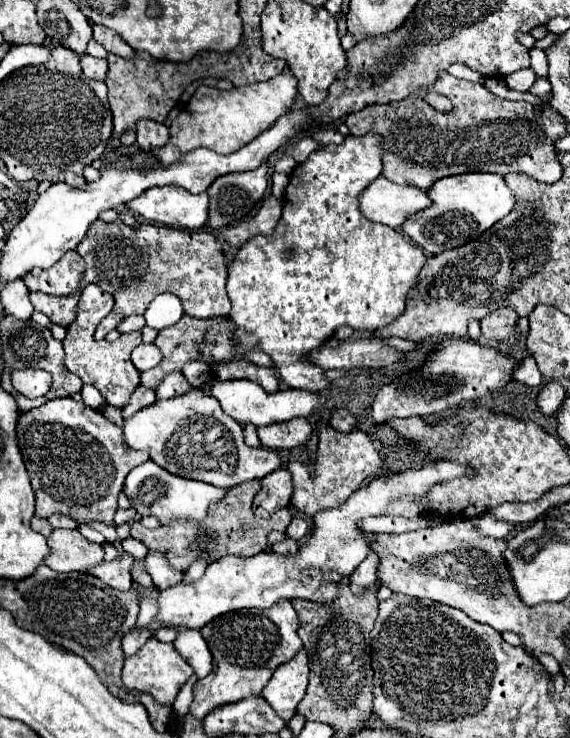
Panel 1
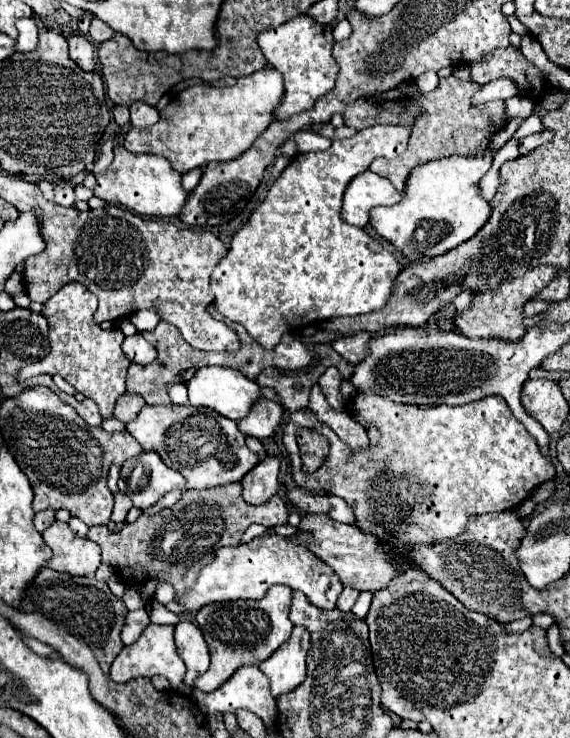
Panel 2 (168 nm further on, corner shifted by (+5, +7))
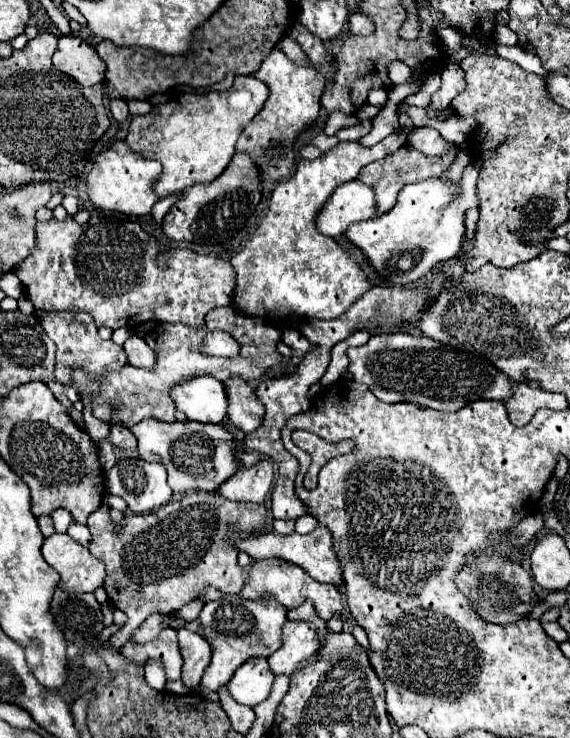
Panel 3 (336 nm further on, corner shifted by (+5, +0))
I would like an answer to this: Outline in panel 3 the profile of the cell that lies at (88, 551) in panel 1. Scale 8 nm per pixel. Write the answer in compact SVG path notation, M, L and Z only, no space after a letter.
M55 532L43 542L43 558L59 576L65 592L95 592L105 582L105 566L71 536Z

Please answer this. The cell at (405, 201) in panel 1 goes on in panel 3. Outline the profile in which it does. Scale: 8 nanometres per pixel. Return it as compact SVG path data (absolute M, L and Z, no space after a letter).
M351 180L335 188L333 196L317 212L317 230L323 236L335 238L345 232L353 222L369 220L375 216L375 194L373 188L361 180Z

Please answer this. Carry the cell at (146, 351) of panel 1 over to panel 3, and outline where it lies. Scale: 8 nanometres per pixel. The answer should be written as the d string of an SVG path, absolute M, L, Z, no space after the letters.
M129 336L127 342L123 344L127 356L129 356L129 364L135 368L147 368L151 370L155 366L155 352L145 344L143 338L139 336Z

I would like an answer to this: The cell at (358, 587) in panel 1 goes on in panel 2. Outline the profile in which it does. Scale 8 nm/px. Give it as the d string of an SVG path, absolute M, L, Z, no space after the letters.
M345 587L337 600L337 607L341 611L349 612L359 596L359 591L351 587Z

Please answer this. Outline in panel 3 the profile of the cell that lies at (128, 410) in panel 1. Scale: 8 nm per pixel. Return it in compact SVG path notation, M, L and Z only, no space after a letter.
M113 426L111 432L109 432L109 436L107 436L107 440L109 440L113 446L117 446L119 450L135 450L135 448L137 448L135 436L131 434L131 430L127 430L127 428L123 428L123 426Z

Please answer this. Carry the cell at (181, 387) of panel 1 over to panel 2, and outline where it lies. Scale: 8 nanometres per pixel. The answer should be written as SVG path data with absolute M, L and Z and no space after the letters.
M181 383L181 385L169 385L167 393L169 393L171 403L187 405L187 387L185 387L185 383Z

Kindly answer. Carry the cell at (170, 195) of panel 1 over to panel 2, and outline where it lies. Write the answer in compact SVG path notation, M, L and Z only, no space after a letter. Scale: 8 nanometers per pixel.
M115 147L115 159L107 171L97 175L93 187L95 197L149 217L177 217L185 205L187 191L181 185L181 175L169 167L169 161L159 155L135 155L125 147Z

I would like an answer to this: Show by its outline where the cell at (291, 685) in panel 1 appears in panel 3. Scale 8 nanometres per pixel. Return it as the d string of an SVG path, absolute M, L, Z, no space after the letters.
M287 620L281 640L281 648L269 656L269 668L275 676L293 676L297 664L319 650L317 630L305 620Z

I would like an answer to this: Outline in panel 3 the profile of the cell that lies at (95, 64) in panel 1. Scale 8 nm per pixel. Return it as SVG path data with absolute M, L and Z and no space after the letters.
M59 36L53 66L83 86L95 86L105 80L103 60L79 36Z

